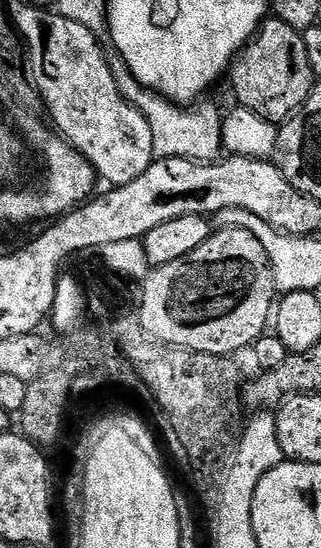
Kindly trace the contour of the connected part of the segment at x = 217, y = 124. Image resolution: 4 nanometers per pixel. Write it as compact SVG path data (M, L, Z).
M151 91L143 93L143 96L137 99L137 106L151 124L152 135L154 140L160 144L160 150L162 147L162 152L172 151L174 156L189 157L193 161L210 161L214 160L223 149L224 116L215 104L203 102L198 102L194 107L183 108L163 98L159 93Z

